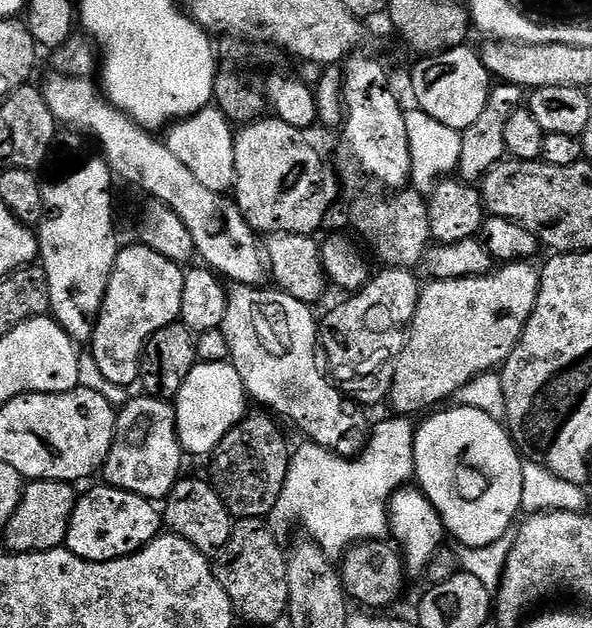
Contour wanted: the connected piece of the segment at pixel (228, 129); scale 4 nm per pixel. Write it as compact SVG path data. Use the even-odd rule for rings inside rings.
M218 108L199 110L196 114L176 121L166 131L165 141L169 152L185 164L185 168L196 176L198 183L205 184L210 191L226 195L235 185L235 130L232 123Z

